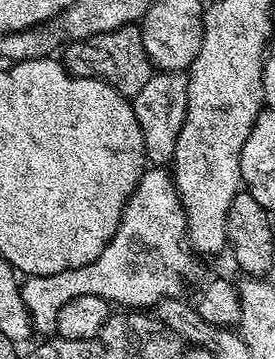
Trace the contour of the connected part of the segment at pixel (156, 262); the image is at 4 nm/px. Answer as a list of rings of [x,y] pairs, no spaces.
[[[150,166],[141,175],[139,185],[133,190],[133,196],[127,201],[125,212],[117,226],[111,241],[99,253],[95,261],[75,269],[63,269],[63,273],[50,275],[30,275],[21,283],[21,296],[33,320],[34,332],[41,337],[49,337],[56,332],[57,314],[67,301],[80,295],[104,295],[111,297],[114,304],[122,303],[125,309],[147,309],[165,299],[179,299],[186,293],[189,282],[197,275],[197,263],[189,259],[187,250],[187,232],[185,230],[185,212],[181,205],[181,196],[177,194],[177,186],[173,184],[170,172],[164,166]]]

